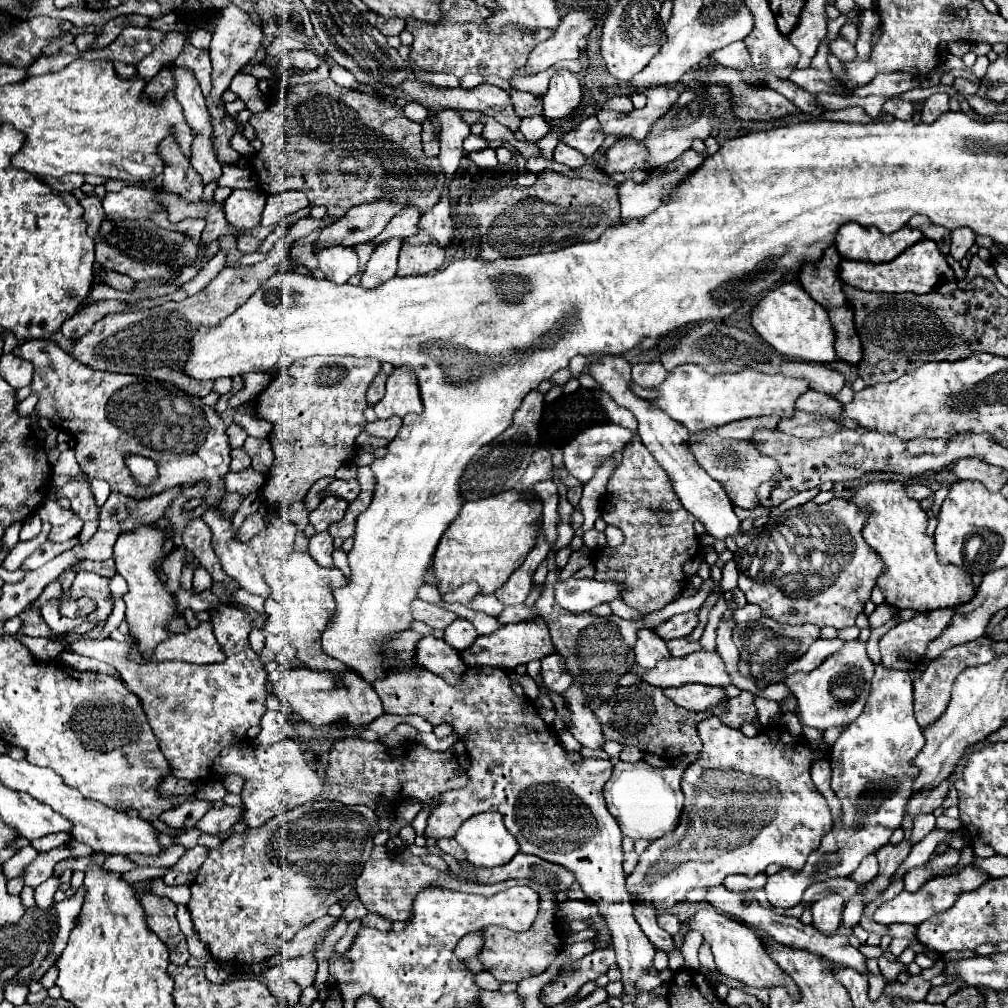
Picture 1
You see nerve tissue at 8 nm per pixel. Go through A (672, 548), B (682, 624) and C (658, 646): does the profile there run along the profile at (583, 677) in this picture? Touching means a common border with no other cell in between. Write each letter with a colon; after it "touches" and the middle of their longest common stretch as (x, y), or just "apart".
A: touches (664, 605)
B: touches (674, 615)
C: touches (639, 631)

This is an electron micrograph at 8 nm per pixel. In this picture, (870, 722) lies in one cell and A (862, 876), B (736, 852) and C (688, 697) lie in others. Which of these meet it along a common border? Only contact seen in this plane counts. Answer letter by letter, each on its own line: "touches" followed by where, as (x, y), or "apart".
A: touches (860, 863)
B: touches (810, 853)
C: apart

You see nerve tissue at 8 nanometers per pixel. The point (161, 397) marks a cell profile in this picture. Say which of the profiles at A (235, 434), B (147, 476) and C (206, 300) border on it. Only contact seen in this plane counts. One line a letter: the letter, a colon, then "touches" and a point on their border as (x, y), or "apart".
A: touches (228, 438)
B: touches (129, 470)
C: touches (133, 374)

